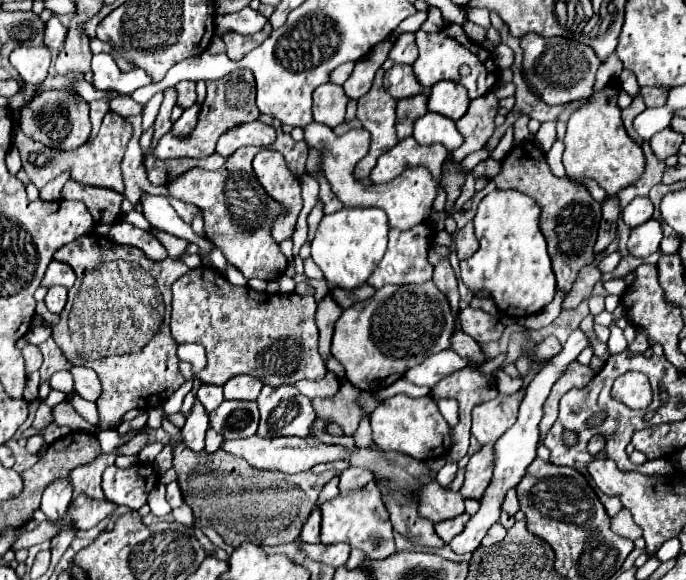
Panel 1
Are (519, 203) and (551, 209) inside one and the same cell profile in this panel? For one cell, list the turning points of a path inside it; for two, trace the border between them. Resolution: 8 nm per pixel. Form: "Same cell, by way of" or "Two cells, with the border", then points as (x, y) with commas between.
Two cells, with the border (498, 188), (524, 193), (524, 195), (532, 197), (540, 205), (540, 229), (546, 238), (551, 264)

